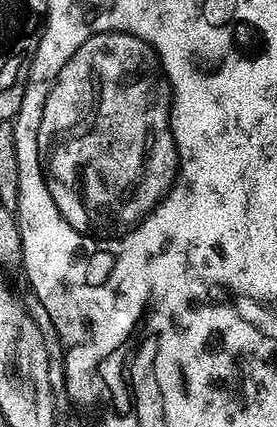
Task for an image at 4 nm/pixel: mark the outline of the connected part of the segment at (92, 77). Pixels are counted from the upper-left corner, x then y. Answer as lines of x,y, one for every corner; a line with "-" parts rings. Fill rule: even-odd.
119,31
96,33
83,43
83,47
79,47
79,51
75,51
75,55
71,55
71,59
67,59
67,63
63,63
63,71
59,71
43,103
43,123
39,123
39,147
47,174
45,182
63,219
69,218
67,199
75,199
79,193
97,193
97,213
101,213
101,227
97,227
95,219
85,219
81,233
98,239
117,239
129,230
136,229
157,208
162,197
177,180
177,148
169,122
169,110
172,107
173,91
169,88
169,80
165,78
161,60
151,45
135,35
-
161,137
163,147
159,143
155,145
159,151
153,151
153,141
-
139,157
151,157
147,161
155,161
155,175
143,177
145,161
-
107,189
111,193
111,223
105,227

